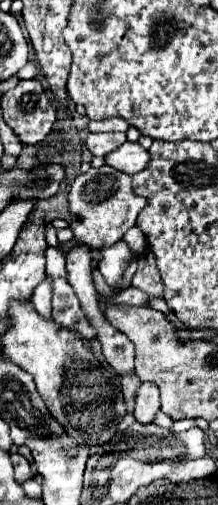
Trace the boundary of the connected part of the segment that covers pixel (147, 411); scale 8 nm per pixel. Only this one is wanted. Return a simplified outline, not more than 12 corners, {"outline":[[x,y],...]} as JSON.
{"outline":[[141,382],[135,420],[151,424],[159,412],[159,388]]}

